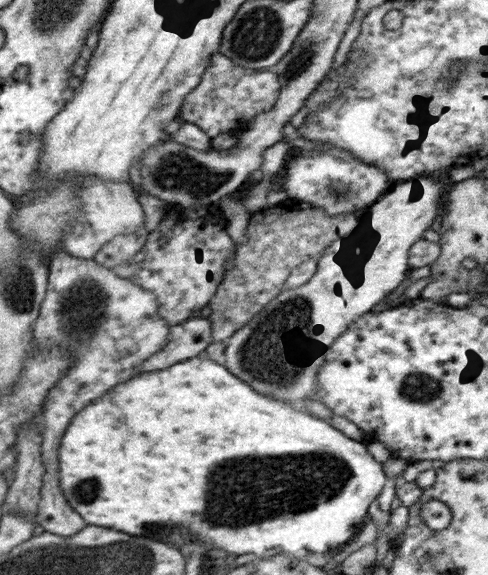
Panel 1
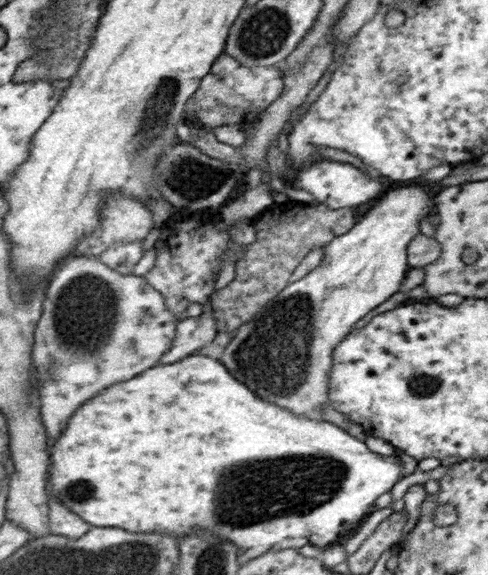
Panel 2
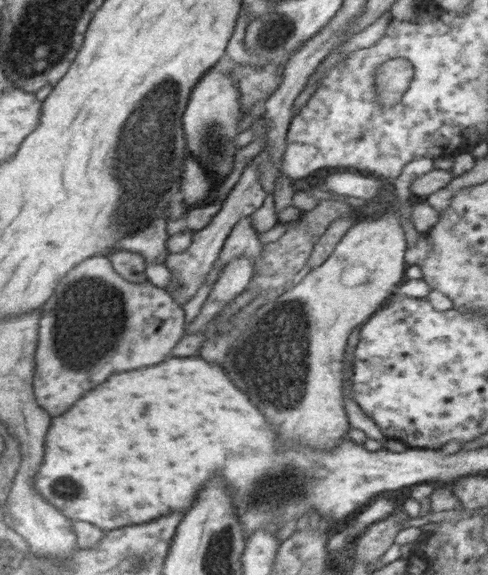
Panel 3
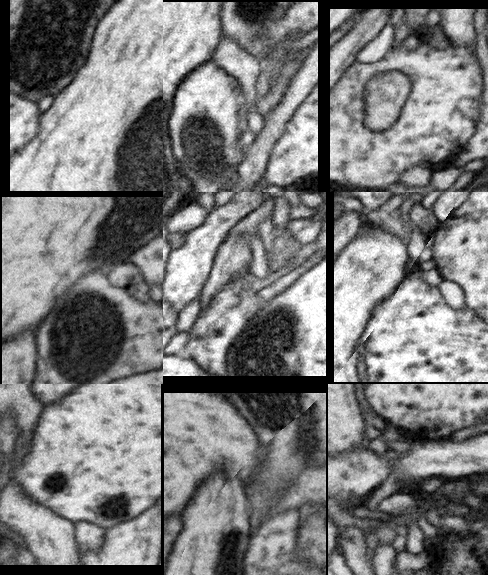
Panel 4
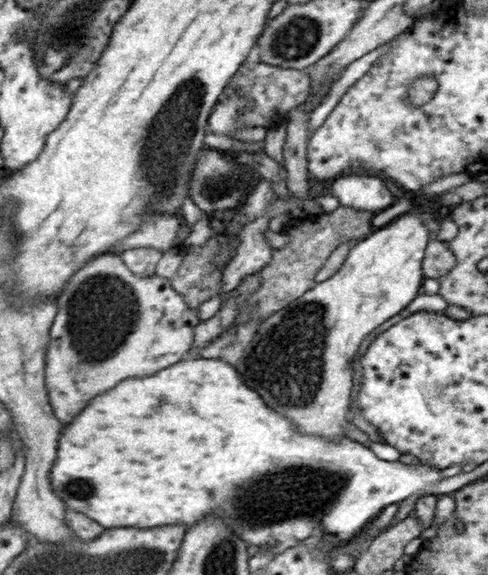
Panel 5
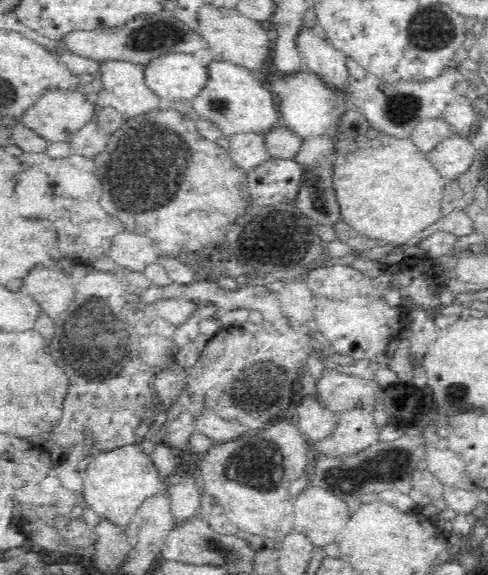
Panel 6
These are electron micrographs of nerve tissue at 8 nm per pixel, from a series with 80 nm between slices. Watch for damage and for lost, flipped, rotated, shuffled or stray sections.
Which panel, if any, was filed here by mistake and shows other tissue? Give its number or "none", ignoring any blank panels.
6

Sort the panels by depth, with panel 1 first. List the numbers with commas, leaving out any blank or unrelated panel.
1, 2, 5, 3, 4

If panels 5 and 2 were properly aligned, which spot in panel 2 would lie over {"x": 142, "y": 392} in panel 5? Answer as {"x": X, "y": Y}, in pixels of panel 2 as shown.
{"x": 130, "y": 392}

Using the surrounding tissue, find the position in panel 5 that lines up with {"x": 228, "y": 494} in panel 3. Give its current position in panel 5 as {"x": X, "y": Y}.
{"x": 236, "y": 498}

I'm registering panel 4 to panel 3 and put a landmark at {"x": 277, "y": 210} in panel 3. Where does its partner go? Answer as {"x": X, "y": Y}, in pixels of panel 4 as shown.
{"x": 273, "y": 208}

